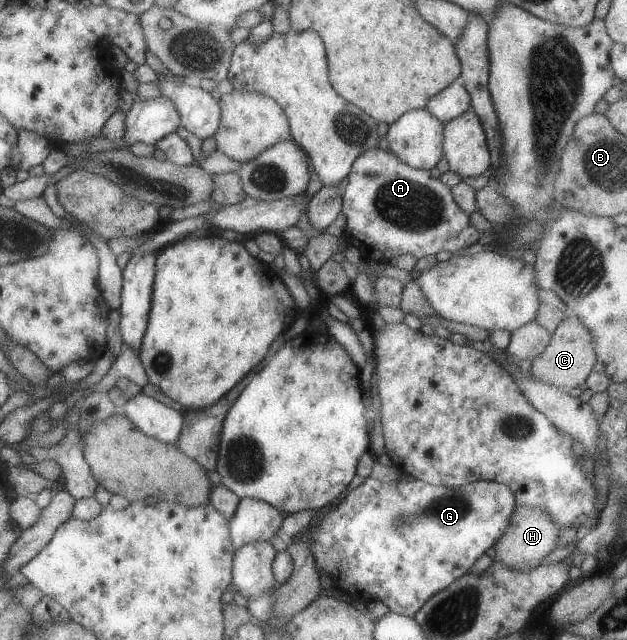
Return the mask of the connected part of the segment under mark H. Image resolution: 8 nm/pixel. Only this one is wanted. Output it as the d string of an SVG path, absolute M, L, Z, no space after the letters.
M515 506L504 535L494 544L494 560L506 567L512 567L512 569L536 567L542 563L542 559L548 555L548 551L557 547L558 530L558 527L546 515L546 511L540 511L535 507Z

